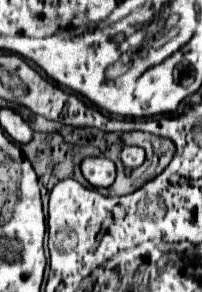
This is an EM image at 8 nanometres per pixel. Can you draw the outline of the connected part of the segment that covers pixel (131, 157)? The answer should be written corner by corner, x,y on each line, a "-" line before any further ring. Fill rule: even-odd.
123,146
123,150
121,150
121,162
127,168
137,168
137,166
143,164
143,160
145,160
143,148
139,148
139,146

